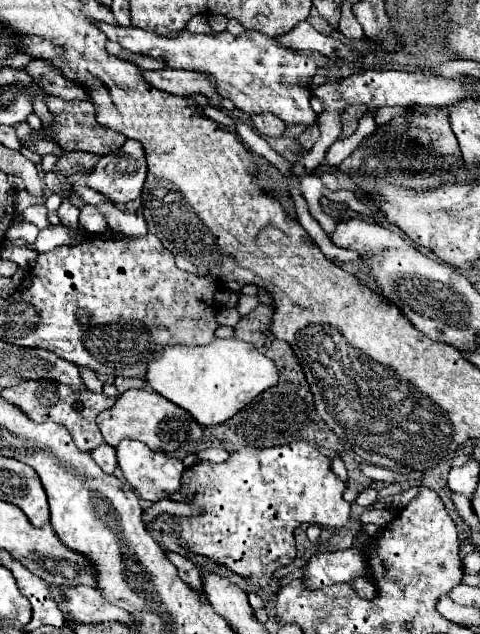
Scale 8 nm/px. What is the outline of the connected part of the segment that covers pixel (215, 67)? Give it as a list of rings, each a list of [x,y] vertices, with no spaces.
[[[95,22],[95,26],[99,26],[99,30],[105,32],[109,40],[119,42],[131,52],[161,58],[171,68],[183,68],[211,76],[215,80],[217,94],[221,98],[229,98],[235,108],[247,114],[273,112],[285,124],[313,124],[317,118],[317,114],[307,104],[307,100],[311,98],[311,80],[319,70],[315,58],[285,48],[263,32],[245,30],[243,34],[233,36],[227,30],[215,34],[193,34],[189,30],[183,30],[175,38],[169,38],[133,26],[125,28],[105,22]]]

